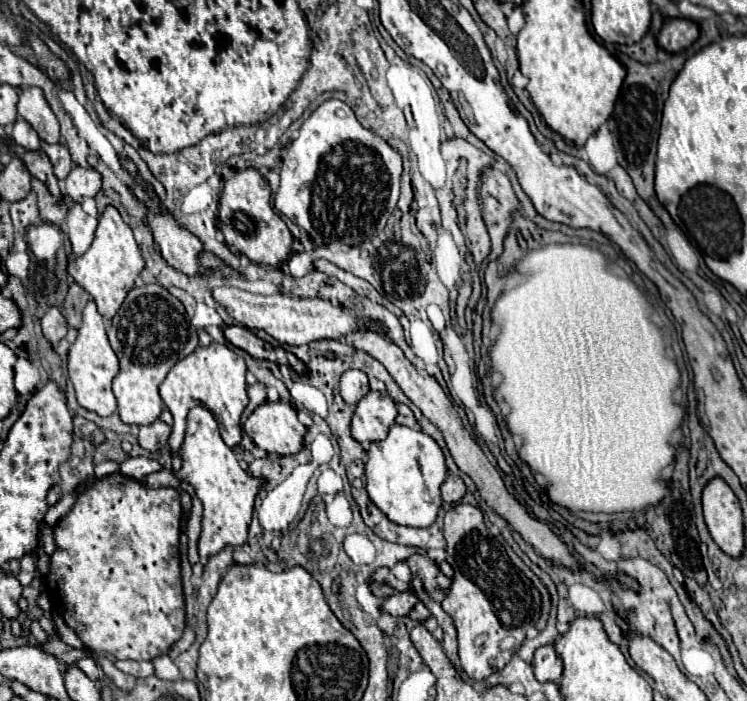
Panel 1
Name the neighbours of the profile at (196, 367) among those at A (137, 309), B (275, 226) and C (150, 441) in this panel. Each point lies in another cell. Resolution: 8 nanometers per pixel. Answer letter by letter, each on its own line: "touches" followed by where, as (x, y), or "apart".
A: touches (169, 371)
B: apart
C: touches (169, 435)

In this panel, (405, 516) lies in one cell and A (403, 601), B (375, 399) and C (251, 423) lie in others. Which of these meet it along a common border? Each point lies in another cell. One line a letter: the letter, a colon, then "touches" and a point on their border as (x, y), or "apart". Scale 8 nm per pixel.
A: apart
B: touches (386, 436)
C: apart

